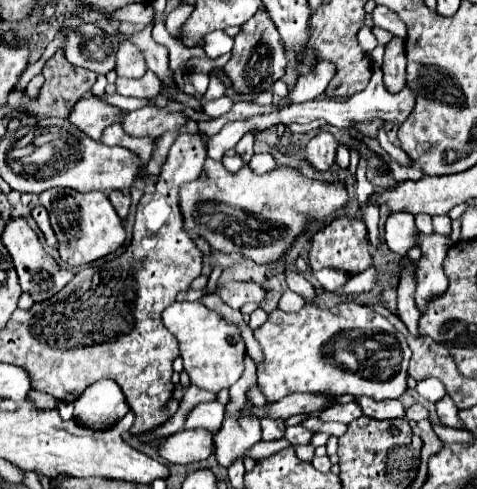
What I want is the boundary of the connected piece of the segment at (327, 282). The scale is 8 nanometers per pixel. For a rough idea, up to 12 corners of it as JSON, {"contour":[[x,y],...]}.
{"contour":[[324,268],[314,272],[324,290],[338,290],[348,273]]}

